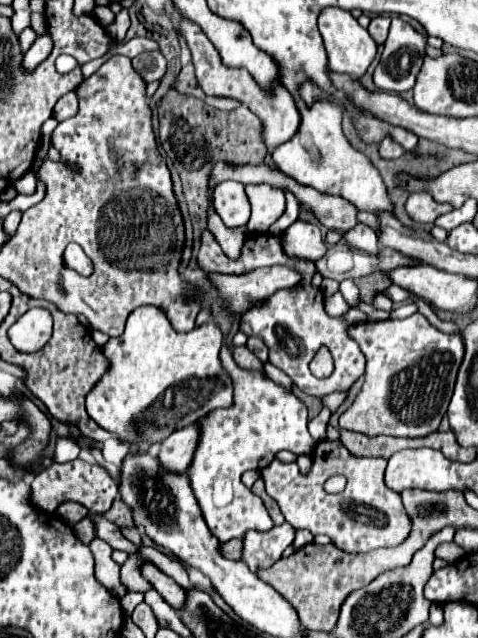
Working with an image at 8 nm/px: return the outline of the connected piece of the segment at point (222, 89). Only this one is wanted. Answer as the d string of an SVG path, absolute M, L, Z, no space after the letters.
M181 16L181 22L179 22L179 34L185 38L185 42L187 42L189 50L191 50L199 86L203 88L203 92L207 96L233 98L233 100L243 102L251 112L255 112L263 120L263 136L265 136L265 142L267 142L269 150L275 150L279 144L291 140L291 136L299 128L299 110L295 108L295 100L291 98L291 94L285 88L275 84L271 88L271 92L267 92L255 80L251 80L253 76L245 68L229 68L229 66L225 66L221 62L219 52L215 50L211 40L207 40L207 36L199 28L199 24L195 24L195 22L191 22L191 20L183 18L183 16Z

